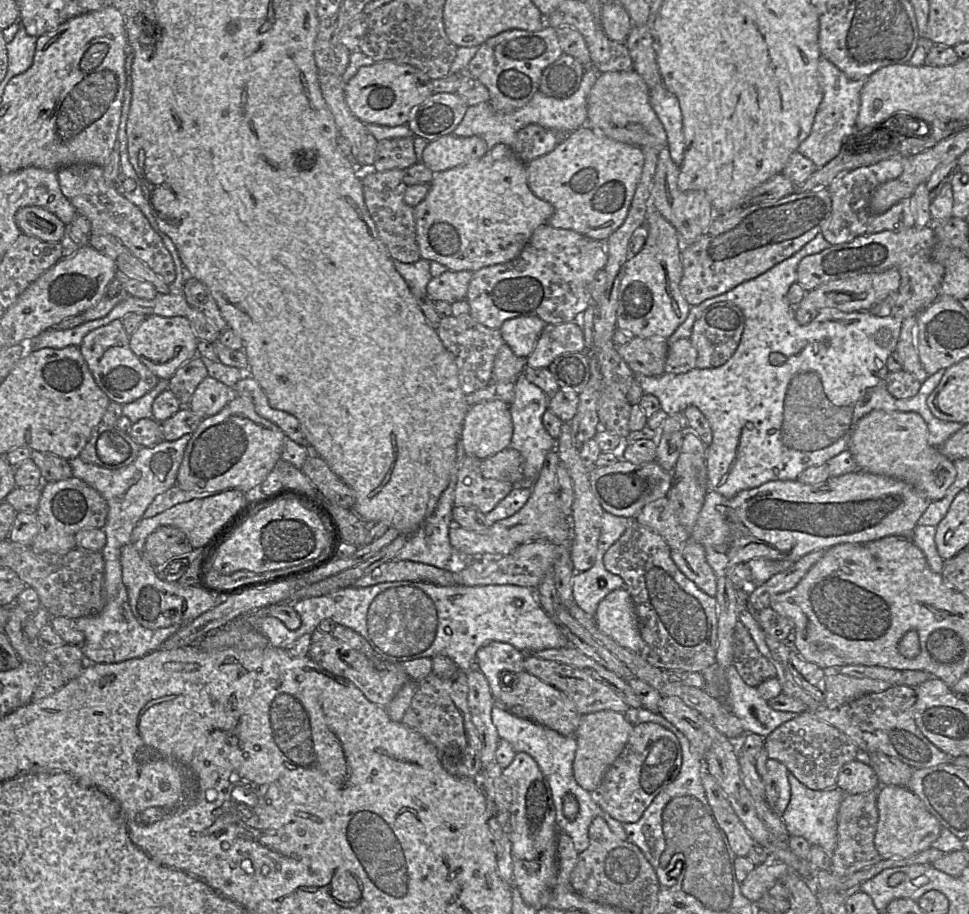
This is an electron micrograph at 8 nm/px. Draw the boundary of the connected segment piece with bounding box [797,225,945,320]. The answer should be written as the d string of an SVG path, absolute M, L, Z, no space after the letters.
M932 226L912 227L904 231L882 231L857 236L852 241L830 245L823 251L806 256L797 267L797 281L807 292L830 281L851 278L865 273L880 273L895 268L900 274L898 289L869 312L879 317L895 317L901 320L918 315L940 296L944 267L933 260L932 250L937 243Z

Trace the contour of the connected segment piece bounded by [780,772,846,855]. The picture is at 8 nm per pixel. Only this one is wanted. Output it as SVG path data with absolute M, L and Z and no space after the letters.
M789 772L791 798L784 813L780 816L789 836L801 836L811 845L818 845L832 855L837 841L837 814L845 792L835 786L825 790L811 790Z

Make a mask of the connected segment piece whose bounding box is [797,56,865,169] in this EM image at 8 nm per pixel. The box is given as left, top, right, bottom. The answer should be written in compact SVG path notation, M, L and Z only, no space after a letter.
M825 57L818 64L819 83L823 99L815 116L810 136L801 143L797 151L810 159L818 169L825 166L845 149L848 142L856 142L857 118L860 110L860 92L865 80L851 80Z

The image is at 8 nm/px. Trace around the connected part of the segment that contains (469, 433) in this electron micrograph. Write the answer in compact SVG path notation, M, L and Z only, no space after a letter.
M493 400L469 408L460 440L466 456L484 459L510 447L512 436L510 404Z

